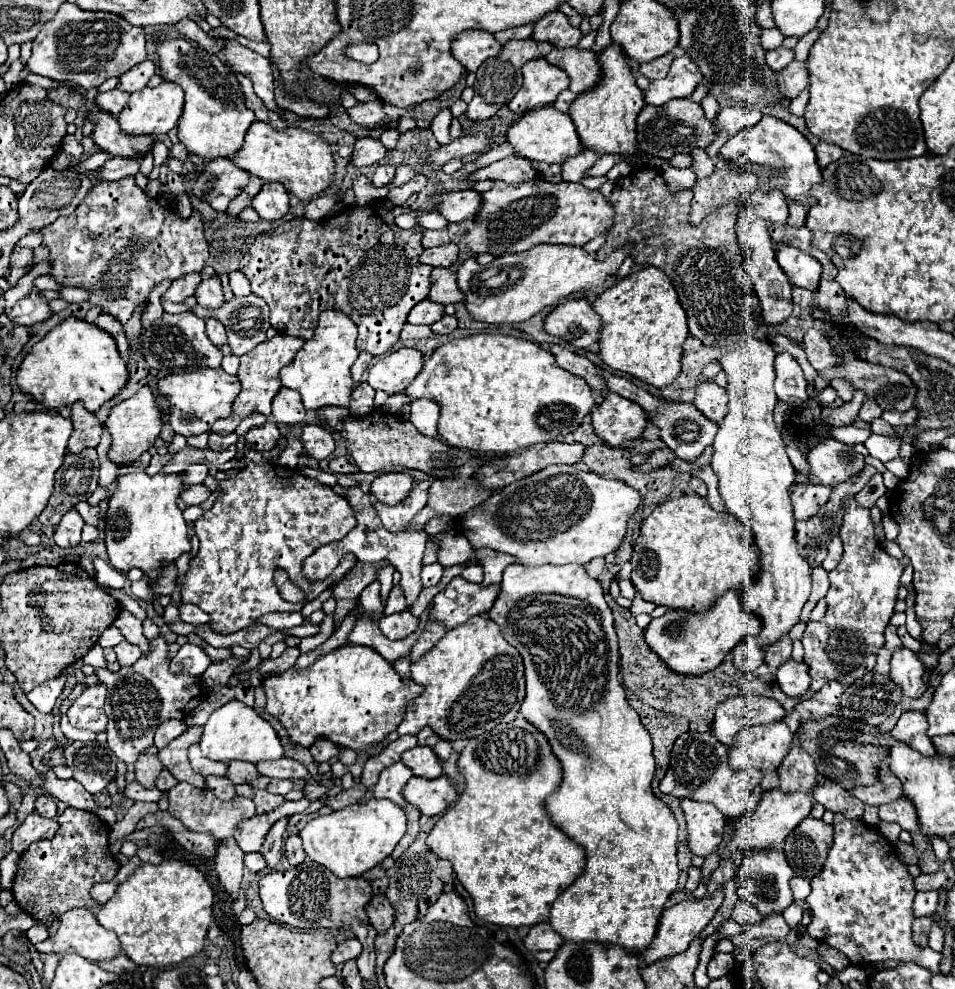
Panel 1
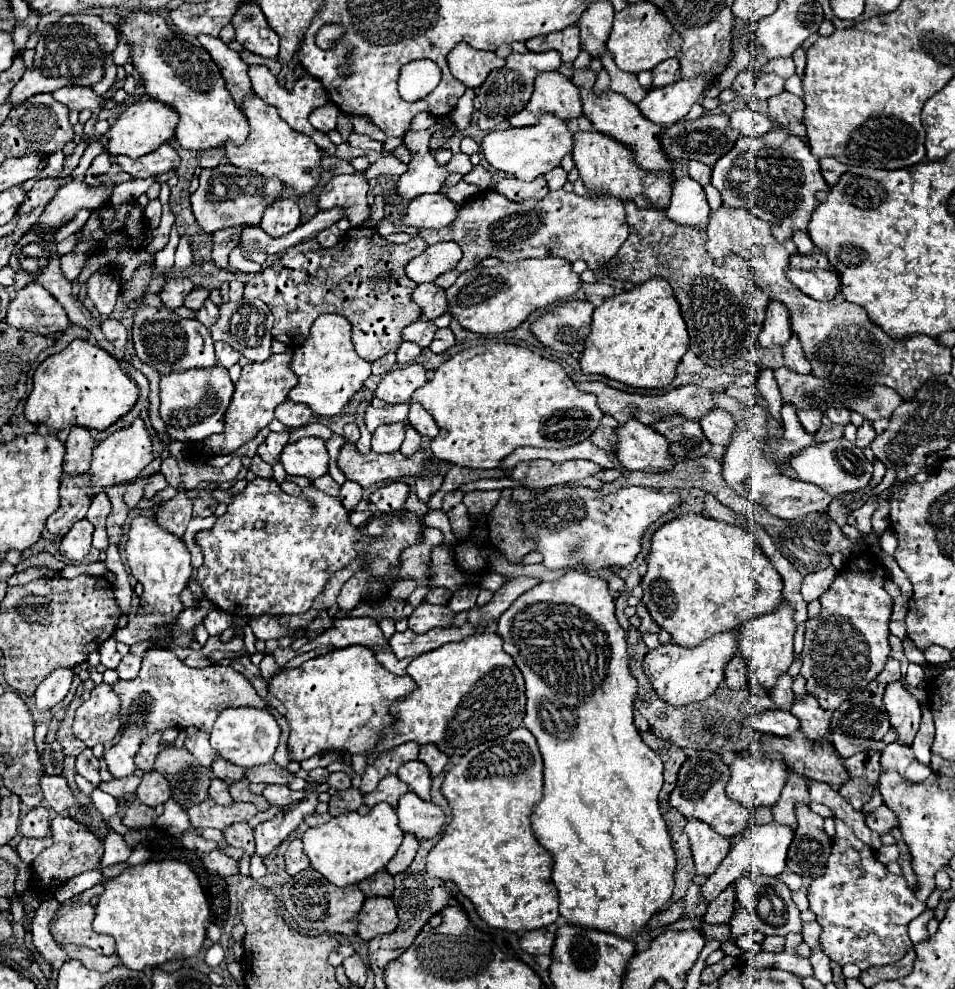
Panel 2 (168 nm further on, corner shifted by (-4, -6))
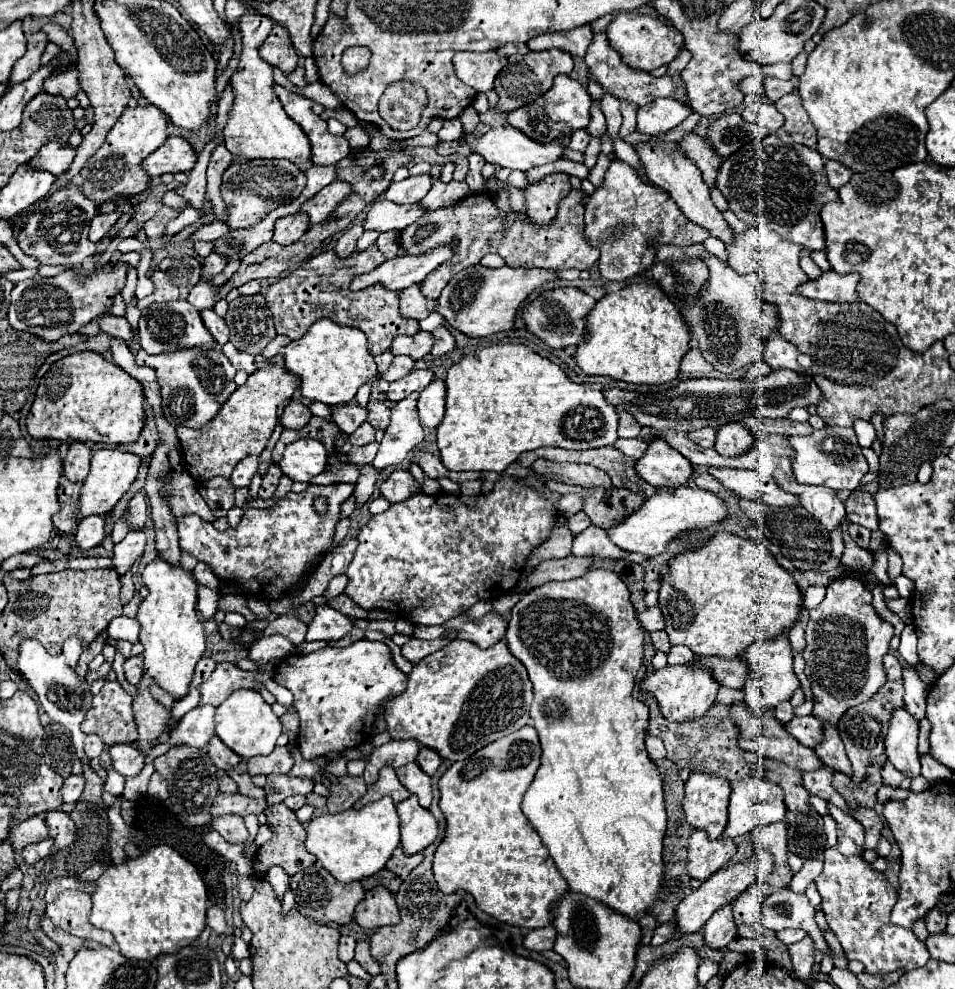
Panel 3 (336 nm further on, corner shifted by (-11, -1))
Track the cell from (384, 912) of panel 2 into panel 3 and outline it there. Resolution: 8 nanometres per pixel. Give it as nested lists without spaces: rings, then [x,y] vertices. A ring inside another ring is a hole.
[[[382,885],[366,891],[366,897],[354,909],[354,921],[362,929],[378,929],[384,925],[400,923],[394,895]]]

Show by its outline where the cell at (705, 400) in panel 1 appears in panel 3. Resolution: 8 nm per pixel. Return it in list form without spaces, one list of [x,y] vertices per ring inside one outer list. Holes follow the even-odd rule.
[[[728,425],[718,429],[716,445],[714,449],[724,457],[740,457],[748,451],[748,447],[754,443],[752,433],[744,425]]]

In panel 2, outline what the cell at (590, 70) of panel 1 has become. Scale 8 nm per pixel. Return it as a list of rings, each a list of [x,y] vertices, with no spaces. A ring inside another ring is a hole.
[[[581,88],[581,102],[583,102],[583,114],[593,122],[593,128],[599,132],[607,132],[609,136],[621,140],[623,144],[627,144],[629,148],[633,148],[635,160],[645,166],[647,170],[669,170],[673,172],[673,162],[661,152],[659,146],[659,134],[663,132],[661,126],[657,126],[655,122],[651,122],[649,118],[645,118],[641,114],[641,110],[623,94],[613,92],[611,88],[595,94],[595,90],[587,90]]]

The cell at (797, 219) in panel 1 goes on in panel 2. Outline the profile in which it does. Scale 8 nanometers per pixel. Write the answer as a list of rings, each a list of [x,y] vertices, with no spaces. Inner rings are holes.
[[[797,230],[797,232],[793,234],[793,242],[795,242],[795,246],[797,246],[797,252],[801,252],[801,254],[811,254],[811,252],[815,250],[809,234],[803,232],[803,230]]]

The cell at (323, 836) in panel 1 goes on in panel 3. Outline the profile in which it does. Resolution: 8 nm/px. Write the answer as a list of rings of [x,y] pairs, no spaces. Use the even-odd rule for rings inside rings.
[[[382,797],[362,809],[346,809],[336,815],[320,815],[306,825],[306,849],[330,871],[340,883],[360,881],[384,869],[392,851],[400,843],[400,823],[392,799]]]

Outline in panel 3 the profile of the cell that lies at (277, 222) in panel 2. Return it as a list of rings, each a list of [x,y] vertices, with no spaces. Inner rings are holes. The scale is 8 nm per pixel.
[[[304,213],[286,215],[276,221],[272,241],[276,241],[278,245],[292,245],[308,231],[308,227],[310,227],[308,215],[304,215]]]

